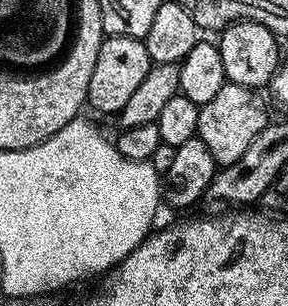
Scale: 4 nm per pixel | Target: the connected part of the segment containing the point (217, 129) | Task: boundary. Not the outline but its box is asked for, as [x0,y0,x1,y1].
[196,81,271,167]

